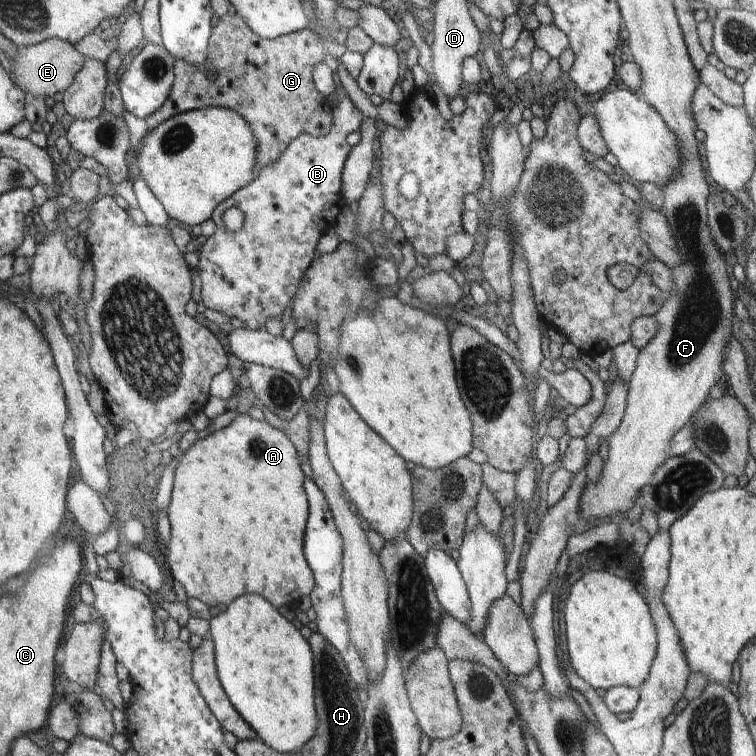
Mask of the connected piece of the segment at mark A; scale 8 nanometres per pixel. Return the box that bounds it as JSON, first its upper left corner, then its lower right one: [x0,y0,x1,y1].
[163,414,315,609]

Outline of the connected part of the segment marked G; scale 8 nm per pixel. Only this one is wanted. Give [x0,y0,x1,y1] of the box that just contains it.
[145,12,334,174]

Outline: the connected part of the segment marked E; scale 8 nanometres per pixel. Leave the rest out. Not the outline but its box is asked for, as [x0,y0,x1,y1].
[9,38,85,99]

